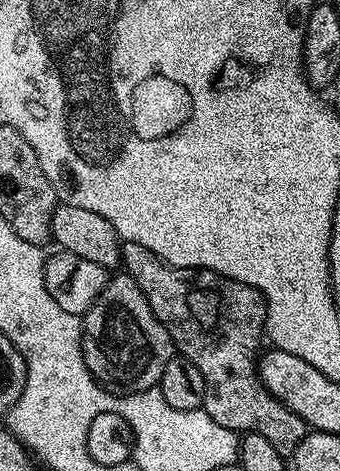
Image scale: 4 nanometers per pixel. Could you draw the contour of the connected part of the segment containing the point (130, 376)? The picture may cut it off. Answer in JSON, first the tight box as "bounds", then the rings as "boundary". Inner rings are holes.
{"bounds":[80,271,174,394],"boundary":[[[123,271],[109,276],[102,295],[82,314],[80,346],[93,379],[115,394],[140,393],[159,386],[162,371],[174,355],[171,335],[150,311],[138,283]]]}

